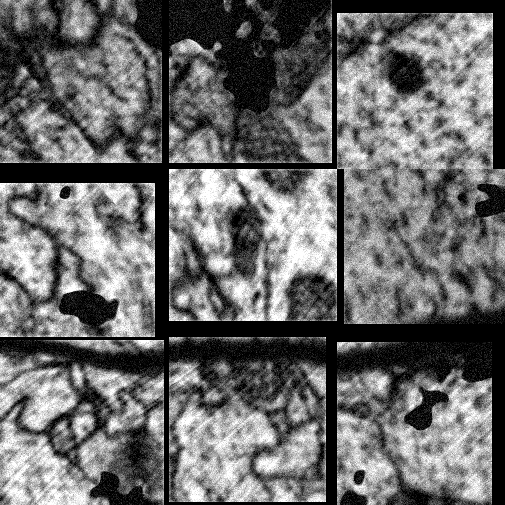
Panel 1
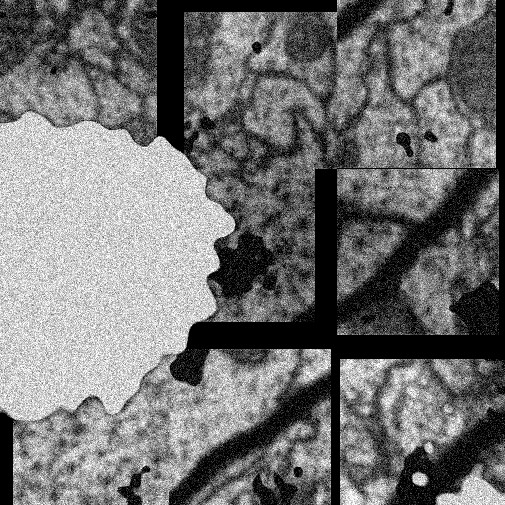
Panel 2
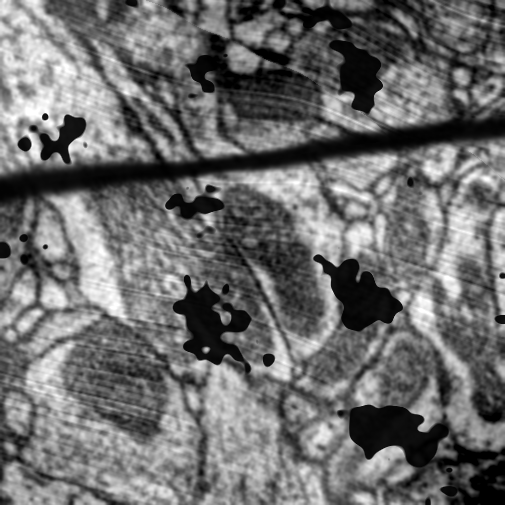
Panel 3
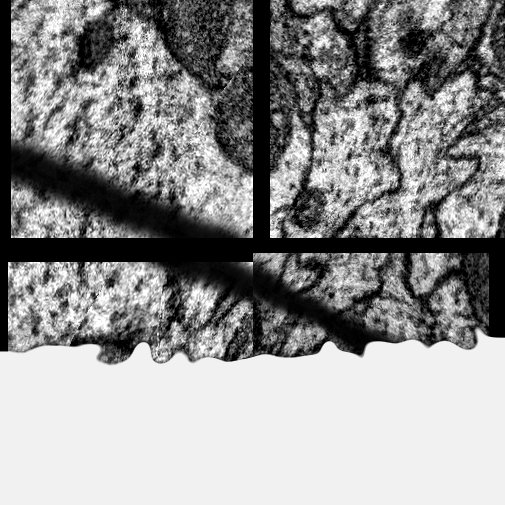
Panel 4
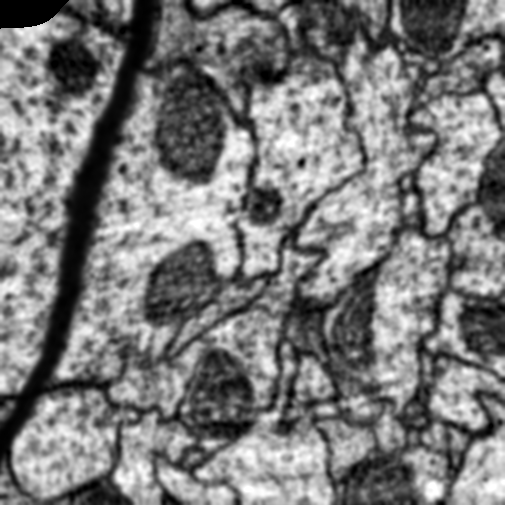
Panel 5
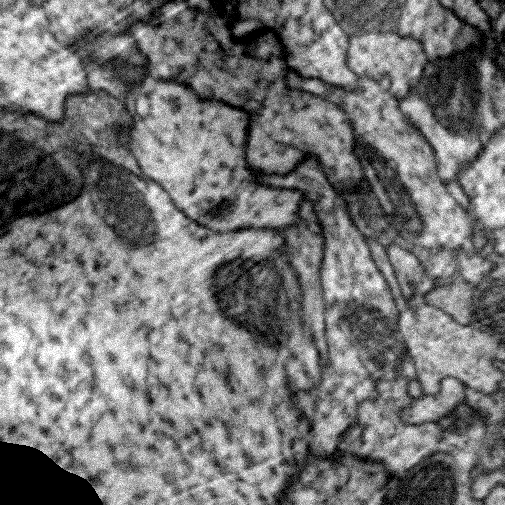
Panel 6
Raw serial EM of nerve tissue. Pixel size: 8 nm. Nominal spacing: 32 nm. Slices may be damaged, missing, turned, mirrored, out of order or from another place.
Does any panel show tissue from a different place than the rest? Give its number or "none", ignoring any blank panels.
3

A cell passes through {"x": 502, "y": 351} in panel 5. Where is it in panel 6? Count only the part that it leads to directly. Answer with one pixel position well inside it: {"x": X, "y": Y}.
{"x": 450, "y": 105}

